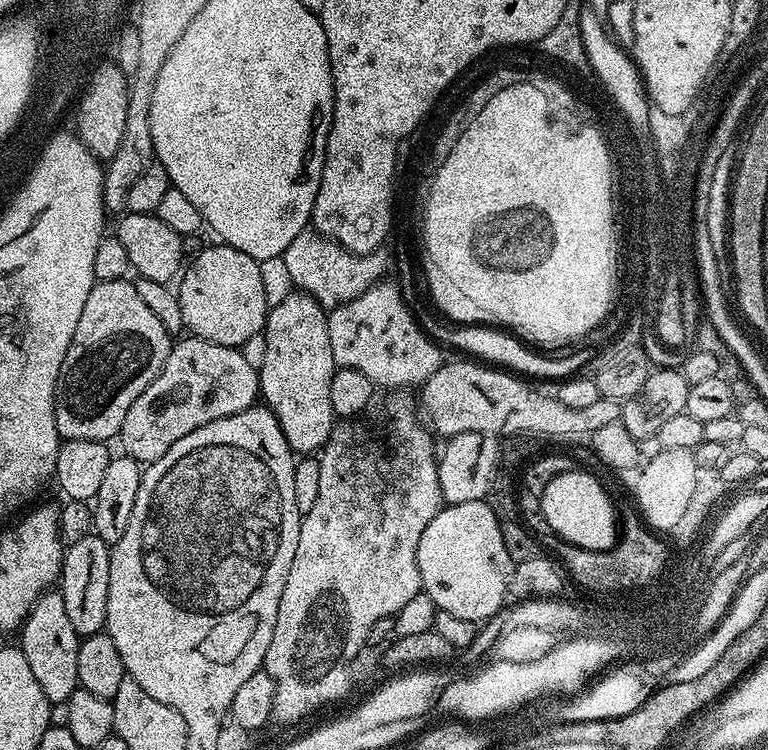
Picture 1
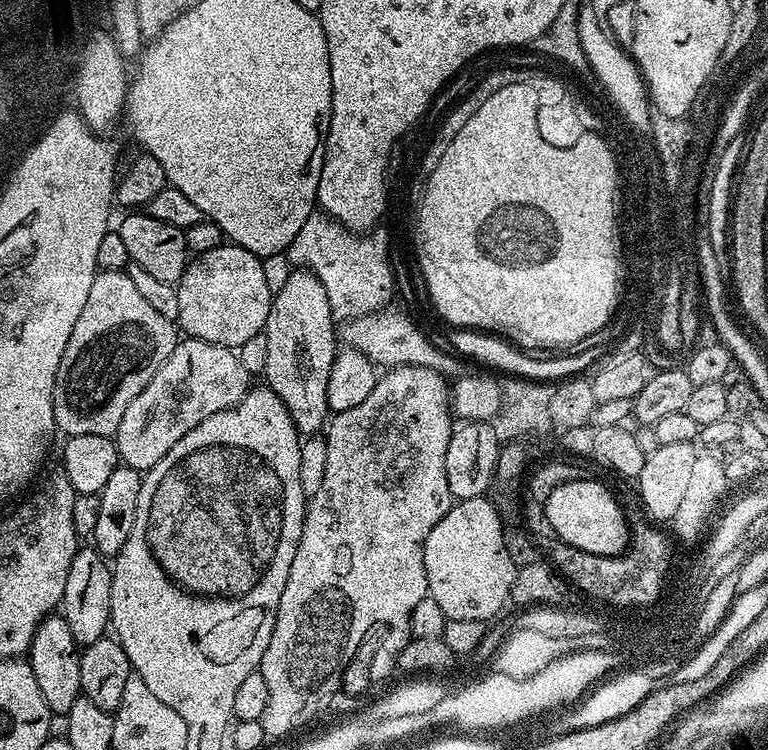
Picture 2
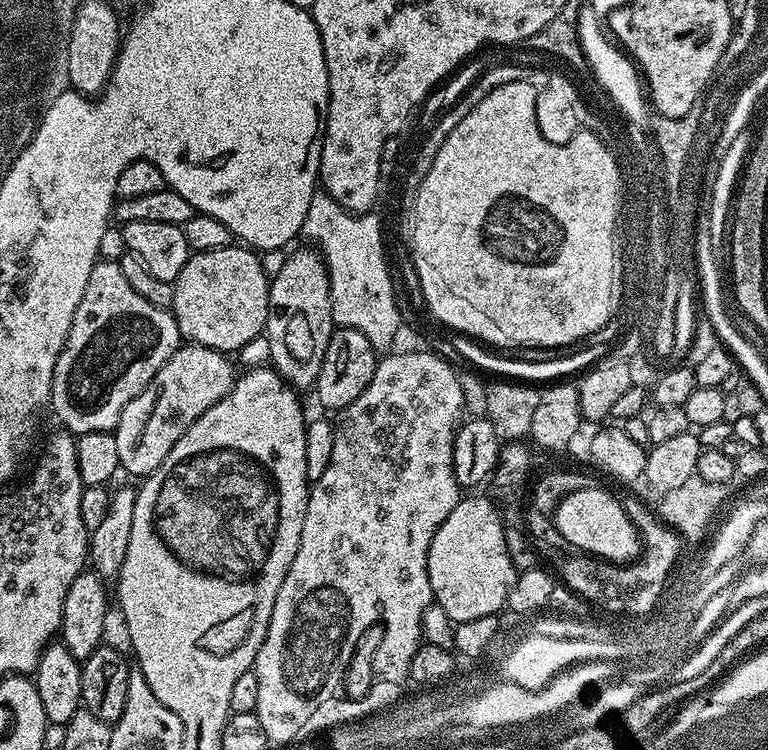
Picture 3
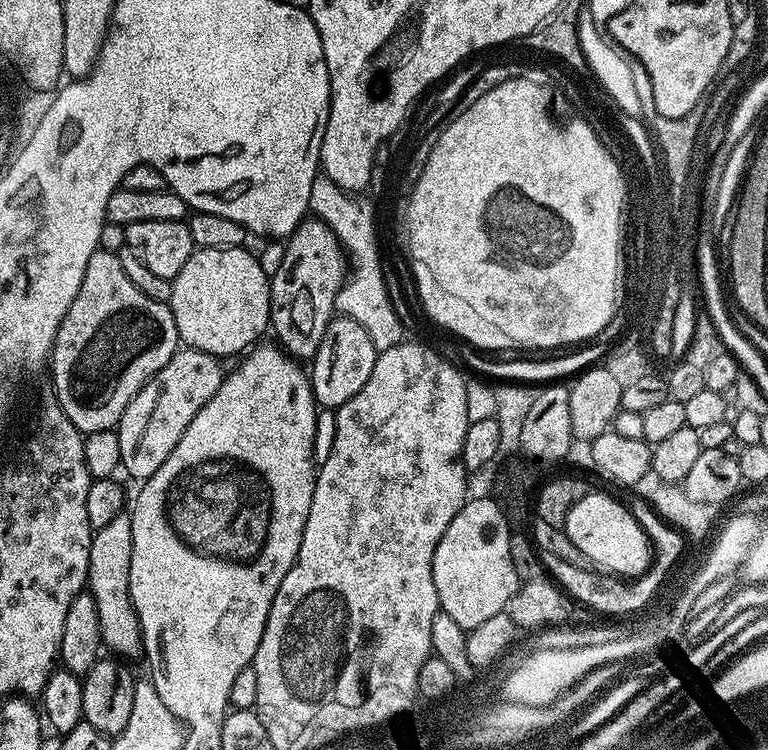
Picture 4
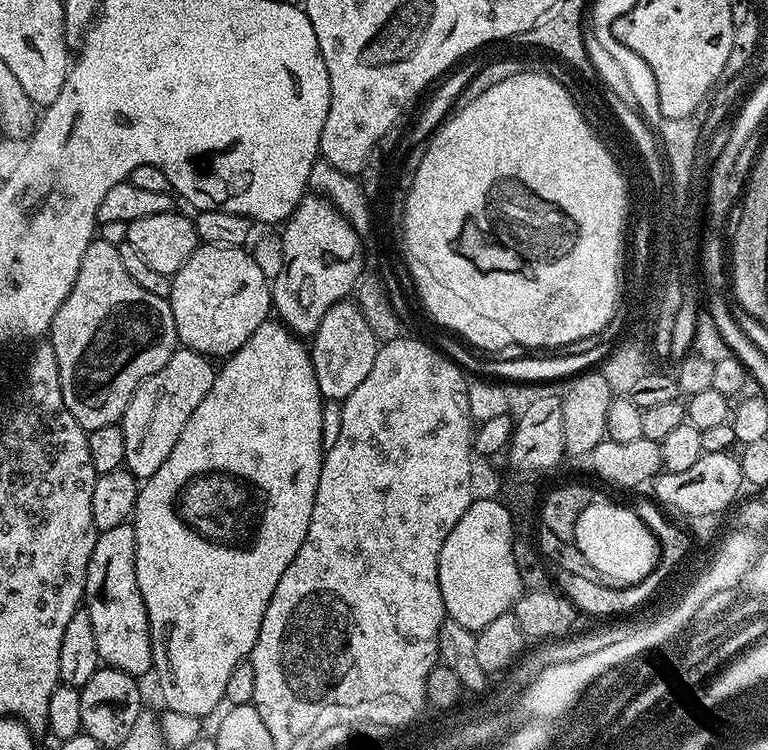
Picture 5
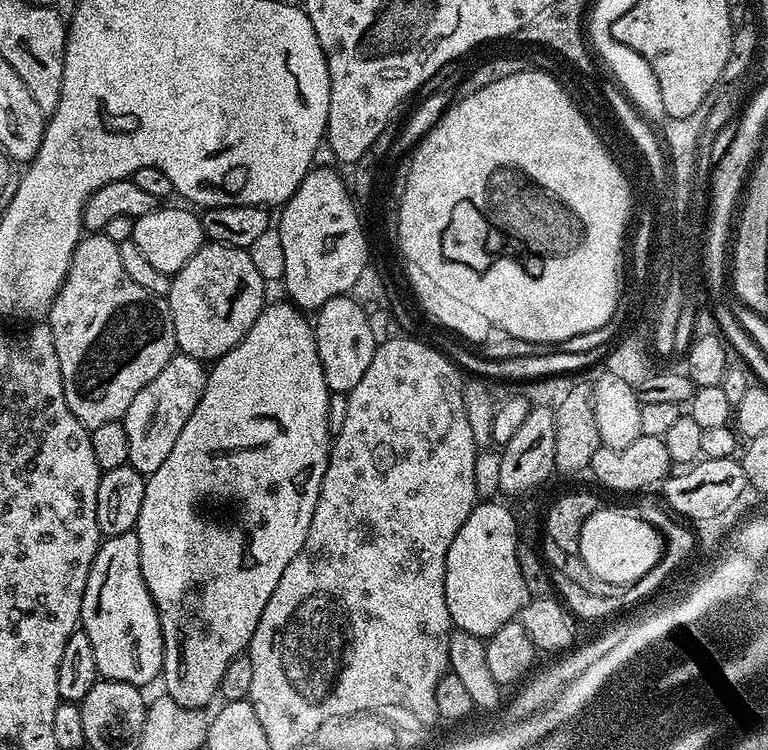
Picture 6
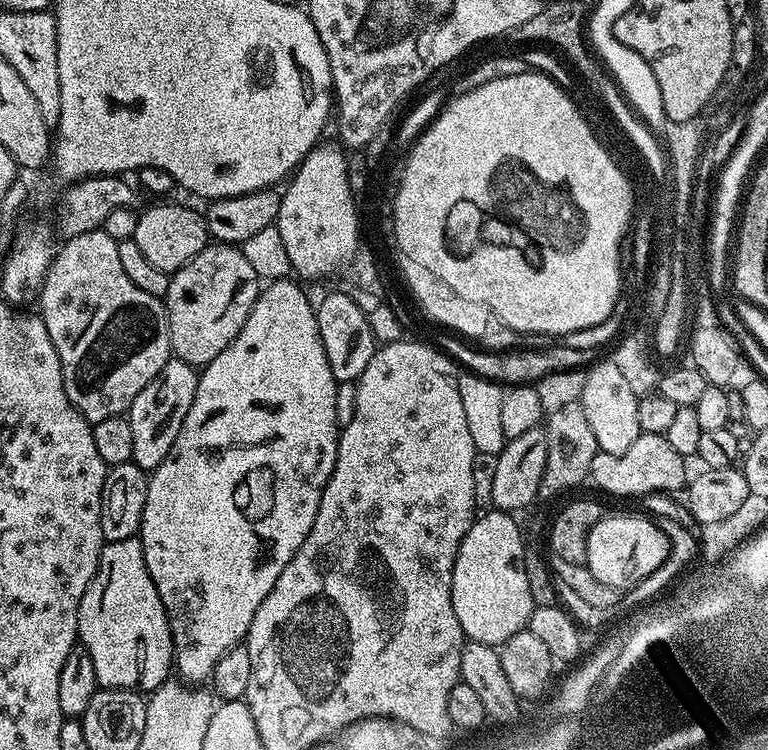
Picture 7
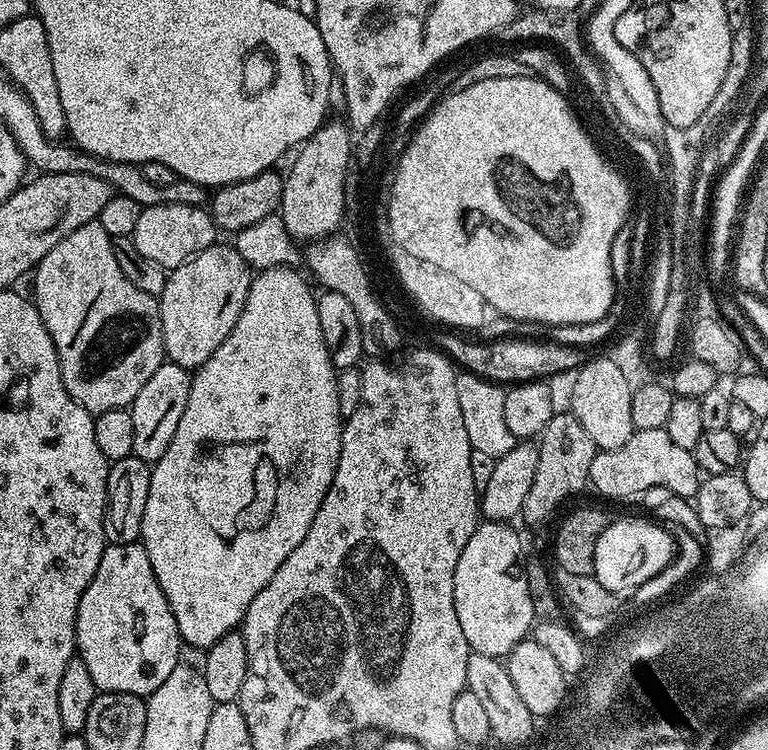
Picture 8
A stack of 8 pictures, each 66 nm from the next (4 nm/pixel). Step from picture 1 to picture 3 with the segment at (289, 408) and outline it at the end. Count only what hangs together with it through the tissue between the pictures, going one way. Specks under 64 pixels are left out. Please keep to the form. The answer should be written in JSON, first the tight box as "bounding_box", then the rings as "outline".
{"bounding_box":[268,246,334,390],"outline":[[[304,246],[297,252],[289,251],[284,257],[282,270],[271,277],[268,286],[268,352],[272,355],[271,367],[280,373],[287,384],[297,390],[311,389],[318,378],[318,370],[322,370],[322,358],[326,354],[326,346],[330,342],[334,325],[331,316],[330,278],[324,257],[319,251]]]}

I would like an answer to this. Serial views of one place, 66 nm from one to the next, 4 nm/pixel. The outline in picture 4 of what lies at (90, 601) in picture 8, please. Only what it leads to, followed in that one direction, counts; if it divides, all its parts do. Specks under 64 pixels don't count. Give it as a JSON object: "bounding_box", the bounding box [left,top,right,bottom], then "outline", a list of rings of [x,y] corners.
{"bounding_box":[87,511,142,658],"outline":[[[127,511],[120,512],[106,526],[95,529],[90,546],[87,591],[94,598],[98,610],[100,638],[109,653],[120,658],[139,657],[142,652],[140,623],[130,602],[130,554],[132,553],[132,518]]]}

